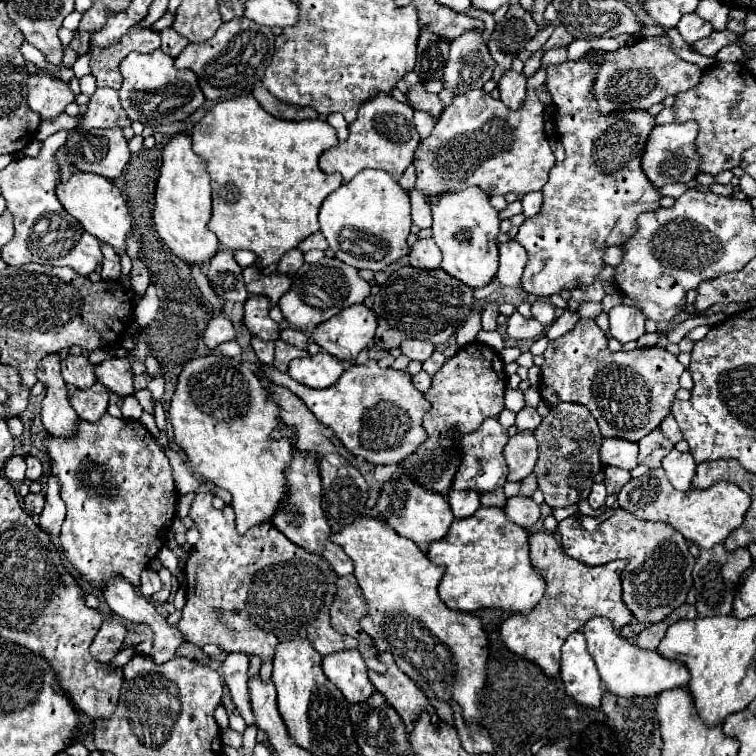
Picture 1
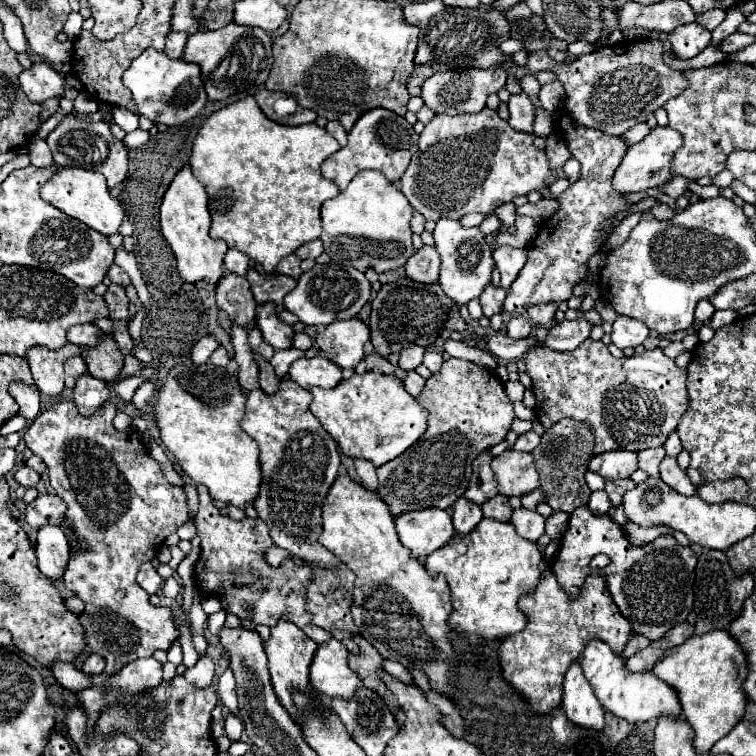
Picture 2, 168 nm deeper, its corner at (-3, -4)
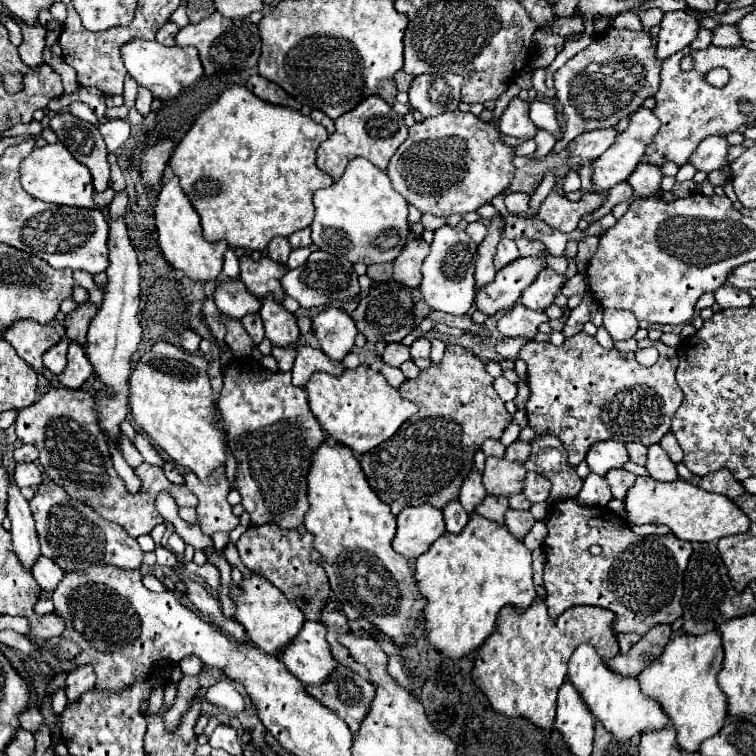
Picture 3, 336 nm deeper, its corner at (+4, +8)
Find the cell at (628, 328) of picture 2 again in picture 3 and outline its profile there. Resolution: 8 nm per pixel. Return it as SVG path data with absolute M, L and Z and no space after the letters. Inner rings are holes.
M604 310L604 328L612 340L628 340L638 330L638 320L628 310Z

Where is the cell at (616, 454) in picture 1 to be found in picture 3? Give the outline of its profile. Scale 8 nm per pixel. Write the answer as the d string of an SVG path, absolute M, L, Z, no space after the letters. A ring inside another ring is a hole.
M614 440L598 442L586 454L586 464L588 464L590 472L594 472L598 476L606 476L608 470L622 468L626 462L628 462L626 446L622 442L614 442Z

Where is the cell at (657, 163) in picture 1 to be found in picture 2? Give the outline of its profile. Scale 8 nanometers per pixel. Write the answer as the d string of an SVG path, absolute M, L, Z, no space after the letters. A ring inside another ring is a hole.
M655 126L649 136L645 136L641 142L629 146L629 152L625 154L621 166L617 168L615 176L613 176L613 186L615 190L627 194L627 192L645 192L649 188L655 186L663 186L669 180L673 180L673 172L671 172L671 162L673 162L673 154L683 146L683 136L665 126Z

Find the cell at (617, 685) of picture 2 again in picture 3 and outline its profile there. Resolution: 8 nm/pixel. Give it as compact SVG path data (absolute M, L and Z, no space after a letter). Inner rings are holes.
M580 644L578 650L574 650L568 662L568 682L582 696L588 710L602 722L602 726L618 742L626 742L650 730L662 730L668 724L666 714L662 714L662 708L658 708L654 700L646 700L646 696L642 696L638 688L638 680L610 672L610 668L606 668L602 658L588 644Z

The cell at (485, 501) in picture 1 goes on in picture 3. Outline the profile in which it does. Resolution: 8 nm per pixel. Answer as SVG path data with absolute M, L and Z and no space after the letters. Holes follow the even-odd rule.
M486 496L484 502L476 508L476 514L494 520L496 524L504 524L504 514L508 510L508 498L496 498L496 496Z

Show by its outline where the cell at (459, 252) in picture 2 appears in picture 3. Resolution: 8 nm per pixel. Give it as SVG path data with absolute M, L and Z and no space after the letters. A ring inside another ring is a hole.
M442 226L434 232L434 242L430 244L430 254L422 264L420 292L422 300L432 308L452 316L462 316L474 304L474 266L476 266L476 246L466 232L456 232L450 226Z

